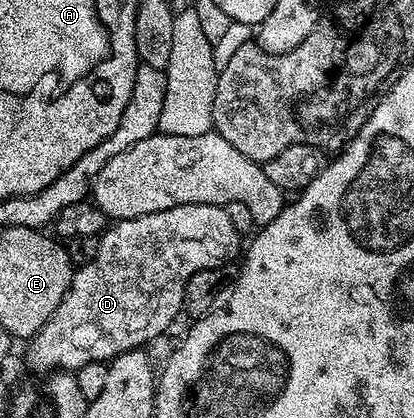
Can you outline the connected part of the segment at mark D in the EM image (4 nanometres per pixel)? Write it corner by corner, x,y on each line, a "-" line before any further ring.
183,204
176,206
170,210
163,212
155,212
147,216
139,216
138,218
122,218
114,221
112,225
100,235
97,243
97,251
95,252
95,260
91,260
87,264
76,267
71,280
71,288
63,296
63,300
59,304
59,308
55,308
55,312
47,320
47,324
43,324
43,328
38,334
33,335
28,343
29,351
25,354
25,362
33,370
38,370
38,375
45,376
50,372
76,372
79,368
83,368
83,364
91,364
92,362
108,363
117,355
127,352
128,350
136,350
138,348
148,347
148,342
152,338
157,338
173,321
177,318
177,313
182,313
185,305
185,285
187,280
191,280
191,276
200,270
216,270
224,267
224,262
229,262
233,257
238,257
239,251
243,246
242,235
237,233
235,224
231,224
231,218
227,216
225,207
212,206
211,204

